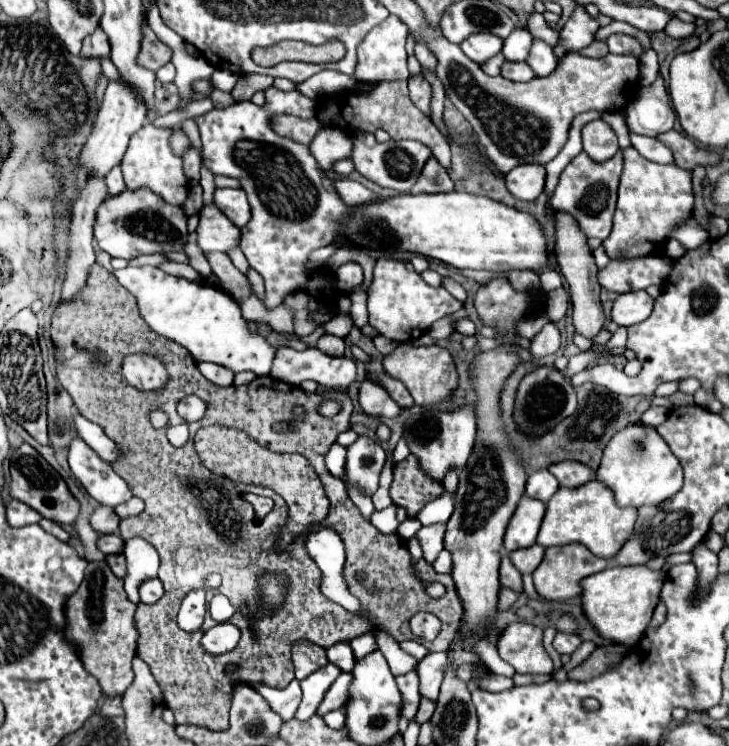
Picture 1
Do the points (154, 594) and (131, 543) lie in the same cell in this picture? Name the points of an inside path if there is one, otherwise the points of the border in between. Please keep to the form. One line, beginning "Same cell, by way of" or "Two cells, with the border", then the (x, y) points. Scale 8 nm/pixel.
Two cells, with the border (141, 603), (139, 595), (139, 585), (142, 585), (143, 581), (148, 581), (157, 577)

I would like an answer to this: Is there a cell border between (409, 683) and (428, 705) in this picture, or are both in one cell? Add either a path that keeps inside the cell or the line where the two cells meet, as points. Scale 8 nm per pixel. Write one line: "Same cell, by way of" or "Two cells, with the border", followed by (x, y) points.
Two cells, with the border (414, 719), (416, 717), (416, 714), (418, 713), (418, 708), (420, 707), (420, 700), (422, 697)

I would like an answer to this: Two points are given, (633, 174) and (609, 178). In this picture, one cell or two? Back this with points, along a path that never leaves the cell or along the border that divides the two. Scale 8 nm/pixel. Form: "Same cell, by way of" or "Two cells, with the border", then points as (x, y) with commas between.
Two cells, with the border (602, 241), (608, 238), (613, 228), (613, 217), (617, 208), (617, 191), (620, 185), (620, 178), (623, 172), (623, 149)

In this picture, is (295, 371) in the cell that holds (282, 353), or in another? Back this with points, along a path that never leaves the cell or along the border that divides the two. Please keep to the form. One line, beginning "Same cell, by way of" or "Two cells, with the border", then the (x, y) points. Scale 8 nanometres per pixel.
Same cell, by way of (285, 367)

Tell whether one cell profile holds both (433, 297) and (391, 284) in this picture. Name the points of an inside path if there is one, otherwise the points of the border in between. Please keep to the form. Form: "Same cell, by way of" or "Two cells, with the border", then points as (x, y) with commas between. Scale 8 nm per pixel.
Same cell, by way of (425, 291), (398, 292), (390, 291)

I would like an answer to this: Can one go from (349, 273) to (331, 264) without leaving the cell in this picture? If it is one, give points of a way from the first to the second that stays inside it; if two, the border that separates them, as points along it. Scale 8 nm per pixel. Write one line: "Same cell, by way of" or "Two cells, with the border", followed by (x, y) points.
Two cells, with the border (333, 273), (336, 273), (336, 270), (338, 270), (340, 266), (343, 266), (344, 264), (350, 262), (355, 262), (363, 268), (363, 284), (361, 286)

